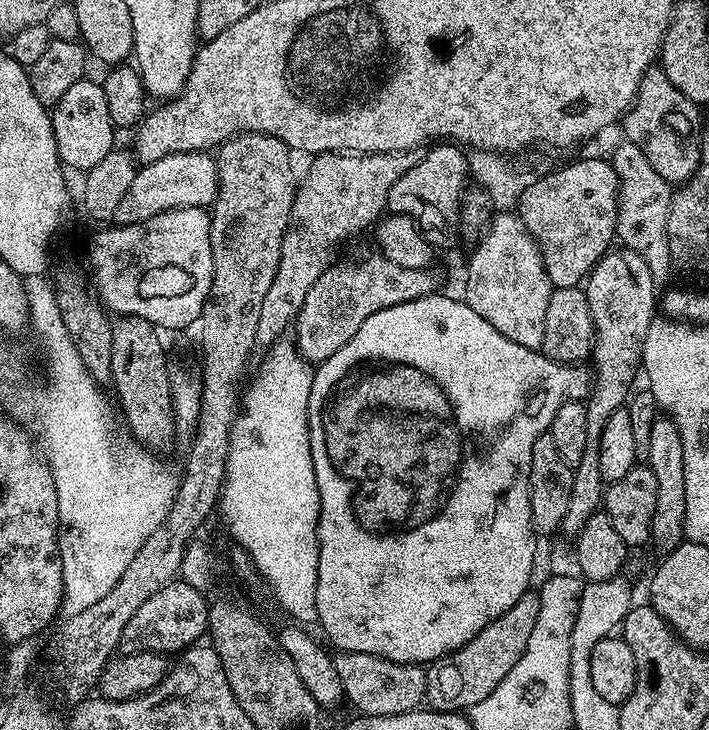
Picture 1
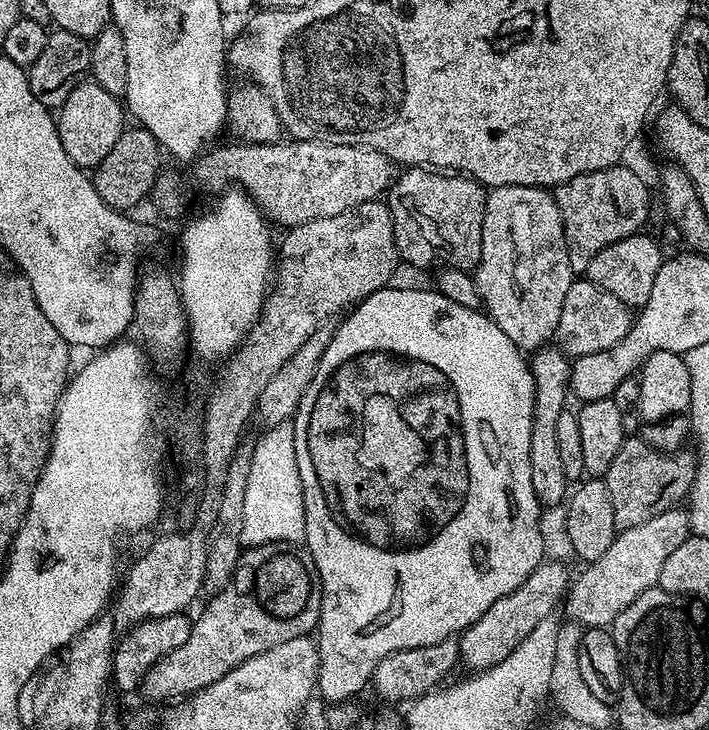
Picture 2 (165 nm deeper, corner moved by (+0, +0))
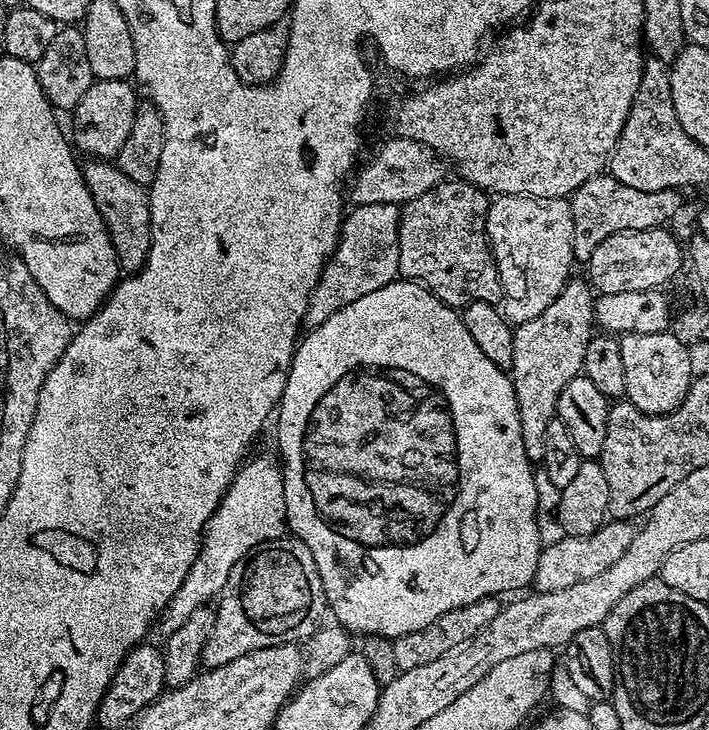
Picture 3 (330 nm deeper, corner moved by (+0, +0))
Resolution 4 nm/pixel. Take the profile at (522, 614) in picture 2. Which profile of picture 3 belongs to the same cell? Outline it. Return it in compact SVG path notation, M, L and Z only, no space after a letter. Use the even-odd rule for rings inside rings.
M609 519L594 534L589 536L563 536L558 542L545 544L541 547L538 558L538 570L534 581L537 592L553 592L562 590L574 582L586 582L590 578L602 574L602 570L610 570L626 549L630 542L634 542L636 528L627 520Z

